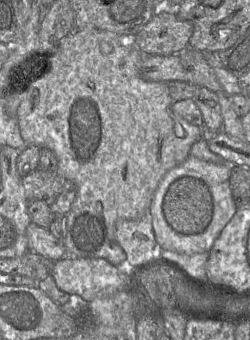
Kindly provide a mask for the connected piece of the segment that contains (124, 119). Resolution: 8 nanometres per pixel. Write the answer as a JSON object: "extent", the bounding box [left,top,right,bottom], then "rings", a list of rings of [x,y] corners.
{"extent":[17,29,208,267],"rings":[[[98,29],[73,30],[60,41],[57,48],[53,51],[54,53],[50,61],[47,62],[49,65],[47,72],[39,76],[39,79],[24,91],[24,99],[17,111],[20,134],[27,146],[37,146],[52,150],[58,160],[58,173],[65,180],[72,181],[77,186],[75,200],[66,215],[67,231],[64,237],[66,256],[102,258],[116,267],[126,267],[126,254],[115,236],[116,222],[118,220],[136,220],[144,216],[146,212],[150,212],[149,209],[153,195],[164,175],[169,170],[182,164],[191,155],[191,147],[195,142],[208,137],[204,128],[190,124],[174,112],[174,101],[170,95],[168,83],[147,81],[141,77],[139,69],[143,54],[131,39],[133,38],[121,37]]]}

